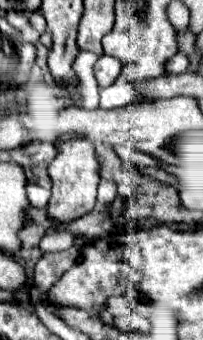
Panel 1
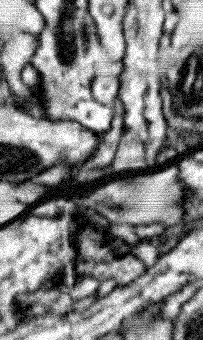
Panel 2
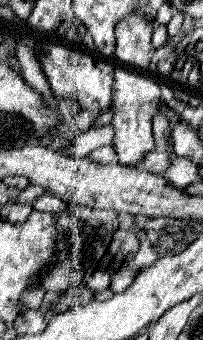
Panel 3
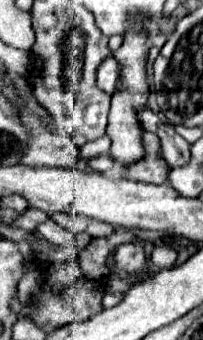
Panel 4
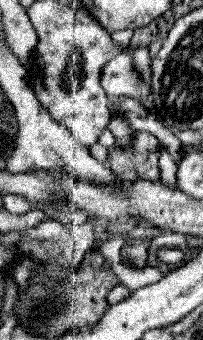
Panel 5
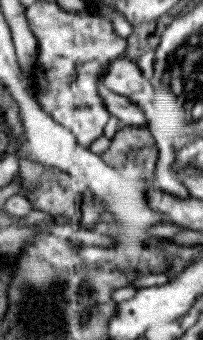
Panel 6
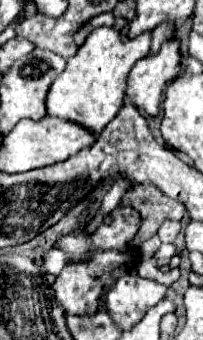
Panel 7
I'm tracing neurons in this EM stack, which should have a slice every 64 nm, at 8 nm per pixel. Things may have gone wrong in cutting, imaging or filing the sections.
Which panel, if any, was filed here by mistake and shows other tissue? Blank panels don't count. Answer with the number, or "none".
7

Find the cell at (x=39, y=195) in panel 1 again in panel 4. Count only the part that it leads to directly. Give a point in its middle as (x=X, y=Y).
(x=188, y=182)

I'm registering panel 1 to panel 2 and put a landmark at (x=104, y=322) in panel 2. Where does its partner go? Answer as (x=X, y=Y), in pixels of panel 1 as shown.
(x=94, y=335)

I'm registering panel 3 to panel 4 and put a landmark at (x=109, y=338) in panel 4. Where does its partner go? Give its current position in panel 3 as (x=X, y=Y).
(x=111, y=328)

